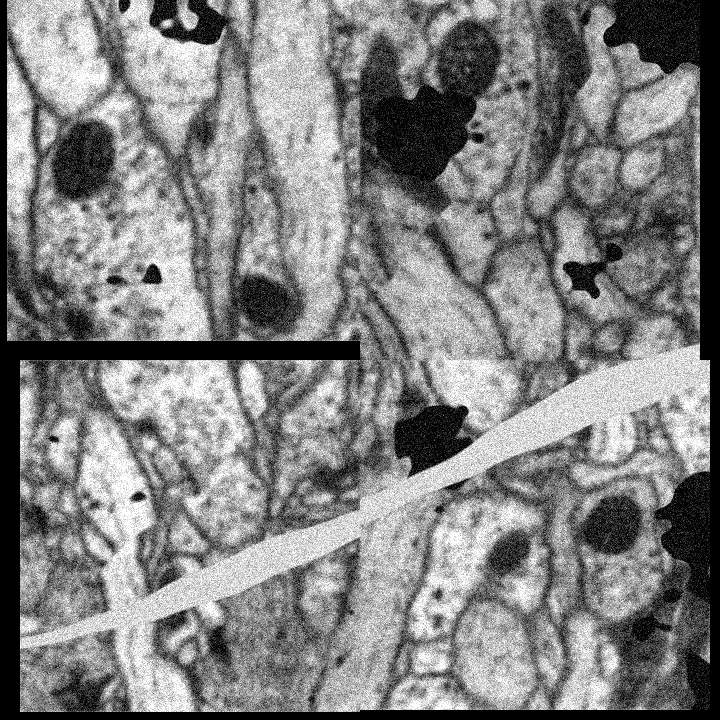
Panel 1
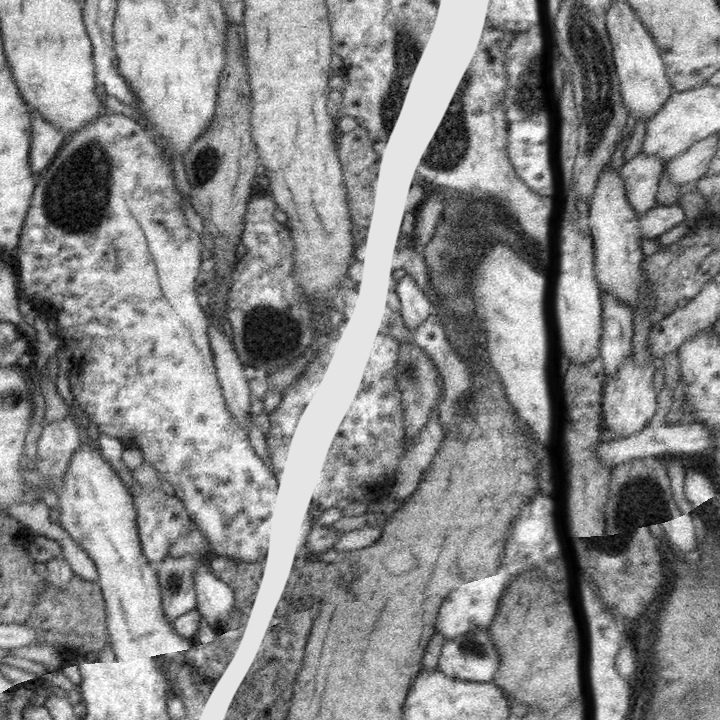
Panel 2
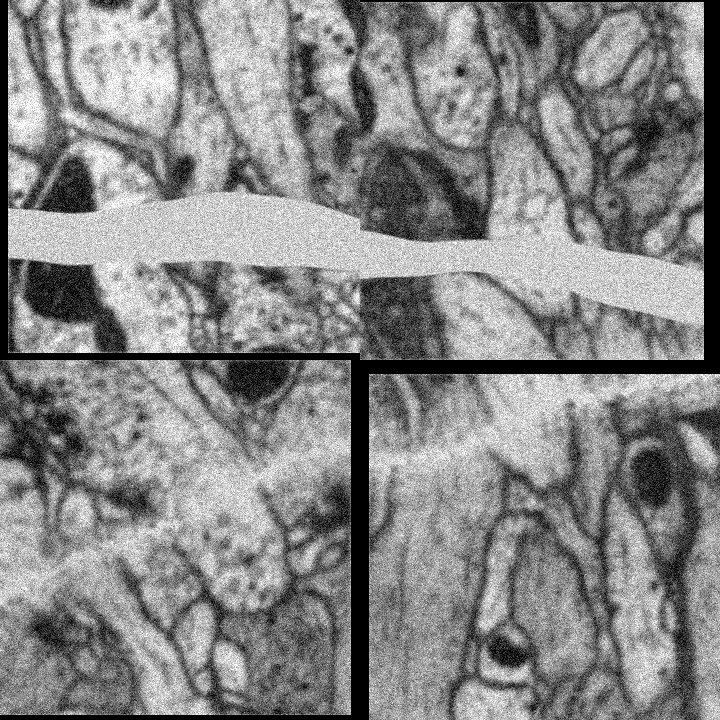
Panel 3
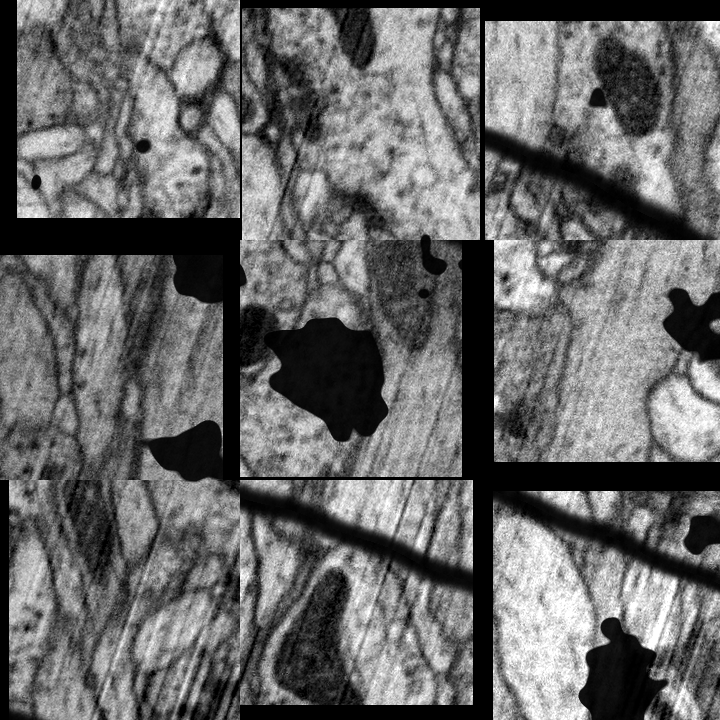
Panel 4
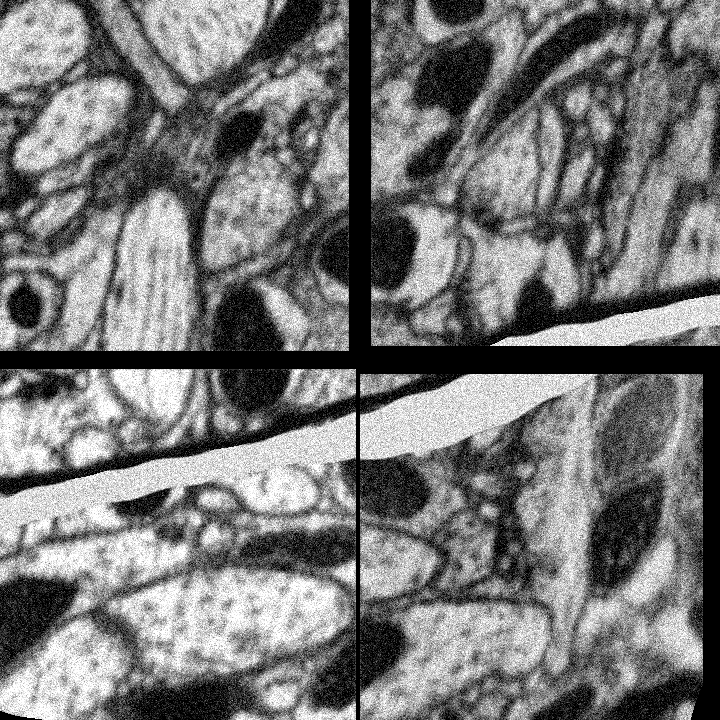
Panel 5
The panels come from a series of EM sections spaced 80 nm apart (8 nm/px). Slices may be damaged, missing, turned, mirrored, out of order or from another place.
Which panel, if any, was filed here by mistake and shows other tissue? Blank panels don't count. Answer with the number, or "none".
5

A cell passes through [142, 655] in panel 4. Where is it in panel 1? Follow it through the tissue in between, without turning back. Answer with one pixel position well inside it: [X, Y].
[647, 112]

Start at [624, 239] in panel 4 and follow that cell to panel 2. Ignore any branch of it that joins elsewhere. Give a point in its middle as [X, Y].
[416, 307]

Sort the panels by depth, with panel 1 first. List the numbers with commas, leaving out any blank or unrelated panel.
1, 2, 3, 4

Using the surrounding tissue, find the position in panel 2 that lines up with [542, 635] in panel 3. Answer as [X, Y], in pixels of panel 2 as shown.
[522, 641]

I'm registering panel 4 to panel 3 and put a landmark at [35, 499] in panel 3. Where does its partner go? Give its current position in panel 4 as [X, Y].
[266, 182]

